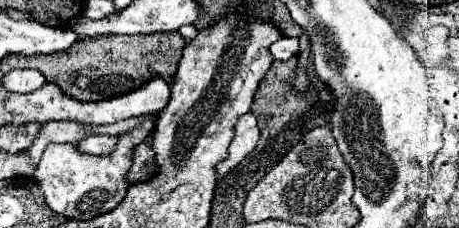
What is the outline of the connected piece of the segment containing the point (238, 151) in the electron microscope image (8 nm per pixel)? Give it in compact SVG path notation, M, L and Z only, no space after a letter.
M246 113L238 119L236 129L234 129L234 139L230 143L230 155L226 161L222 161L218 169L218 179L222 179L226 173L230 173L258 143L258 125L256 117L252 113Z

